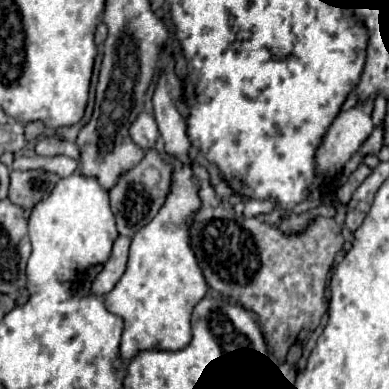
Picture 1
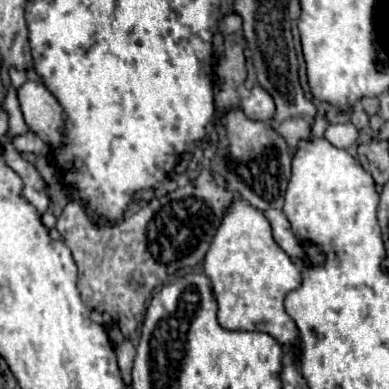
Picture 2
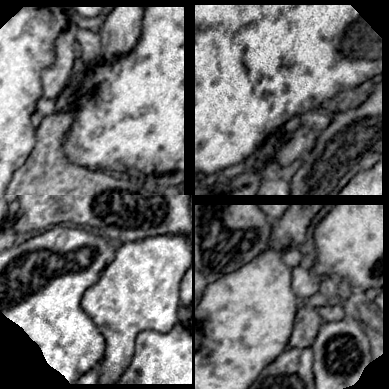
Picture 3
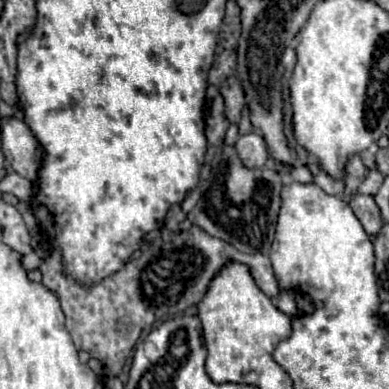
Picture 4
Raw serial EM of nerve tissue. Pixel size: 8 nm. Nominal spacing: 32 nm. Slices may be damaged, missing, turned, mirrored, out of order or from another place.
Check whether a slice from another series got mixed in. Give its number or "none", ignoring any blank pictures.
none

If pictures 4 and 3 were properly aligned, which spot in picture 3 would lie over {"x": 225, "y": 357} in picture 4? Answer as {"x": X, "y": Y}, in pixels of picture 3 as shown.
{"x": 105, "y": 300}

